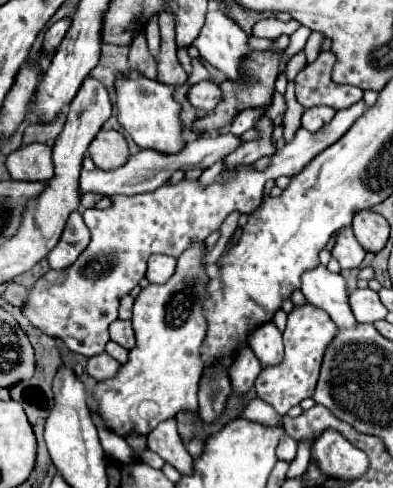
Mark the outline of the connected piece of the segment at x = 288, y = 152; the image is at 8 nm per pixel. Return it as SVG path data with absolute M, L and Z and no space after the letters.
M359 101L349 109L337 111L335 117L317 133L309 133L301 127L293 141L287 141L271 157L269 167L263 171L251 165L239 165L229 169L235 171L233 177L225 179L223 175L217 175L217 179L209 185L199 183L199 179L181 179L179 183L167 181L153 193L113 195L113 207L109 209L87 209L83 219L91 231L89 247L69 269L49 271L35 283L29 291L23 315L47 335L59 337L75 353L85 357L103 353L109 341L109 323L117 319L119 301L145 277L149 255L167 253L171 257L179 257L187 247L191 247L191 243L201 243L217 231L229 213L255 211L261 205L263 187L269 179L277 179L281 175L291 177L301 171L315 155L343 137L365 109L365 103Z

